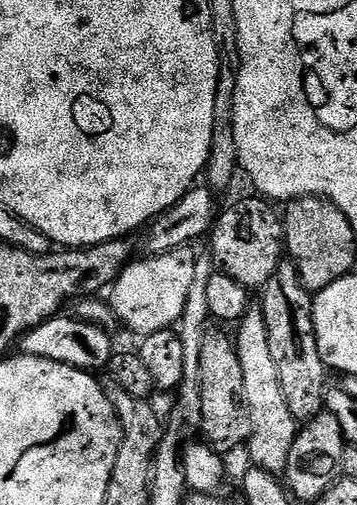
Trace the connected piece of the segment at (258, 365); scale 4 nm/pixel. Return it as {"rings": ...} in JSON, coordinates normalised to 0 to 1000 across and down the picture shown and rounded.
{"rings":[[[706,606],[695,612],[664,650],[661,687],[672,709],[672,733],[683,733],[678,788],[686,814],[695,818],[697,917],[709,925],[734,927],[745,935],[790,939],[798,937],[807,923],[807,899],[818,891],[818,875],[835,865],[840,840],[838,834],[826,832],[818,812],[807,812],[807,794],[796,788],[796,772],[784,772],[784,741],[773,741],[773,709],[762,709],[762,693],[751,693],[751,646],[731,608]]]}

